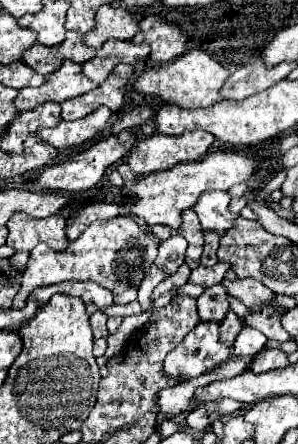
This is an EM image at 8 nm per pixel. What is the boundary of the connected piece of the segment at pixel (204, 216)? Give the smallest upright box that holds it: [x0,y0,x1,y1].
[193,191,237,235]

